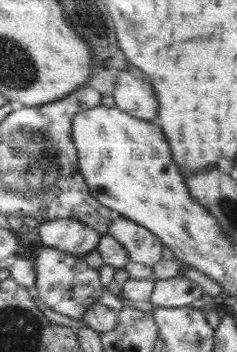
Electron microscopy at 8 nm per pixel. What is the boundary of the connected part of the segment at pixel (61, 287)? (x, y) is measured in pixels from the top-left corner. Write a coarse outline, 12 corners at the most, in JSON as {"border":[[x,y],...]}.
{"border":[[44,245],[35,294],[84,320],[104,295],[84,257]]}

